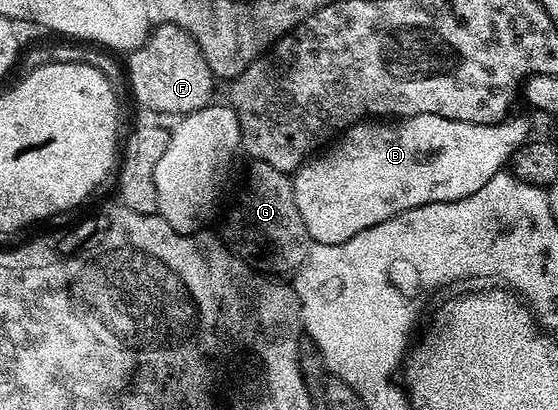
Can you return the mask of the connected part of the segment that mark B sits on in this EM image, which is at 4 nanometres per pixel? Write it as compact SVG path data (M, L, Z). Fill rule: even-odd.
M435 113L401 119L363 119L350 126L329 148L307 161L293 178L300 213L317 244L344 243L360 235L360 231L376 227L376 223L384 223L404 211L412 211L412 207L459 201L468 195L476 195L488 179L507 168L514 153L531 137L529 119L517 115L494 125L444 119Z

